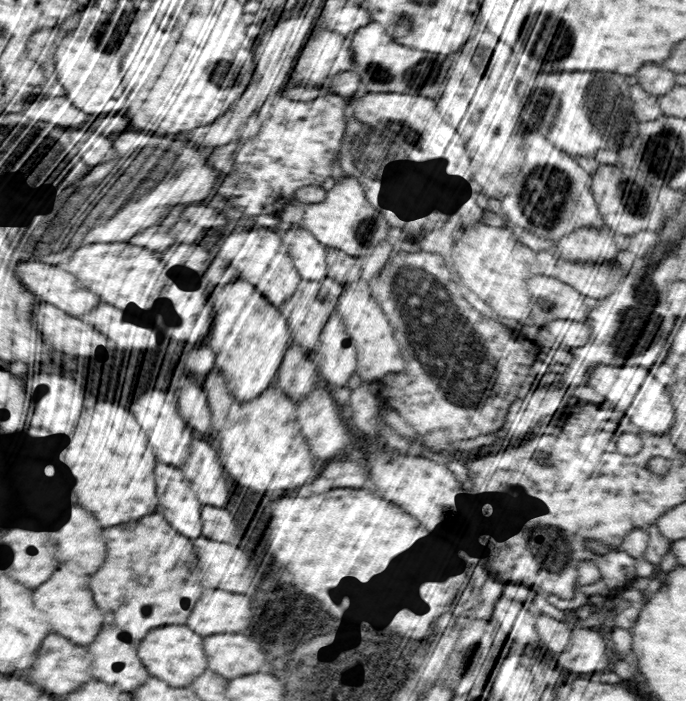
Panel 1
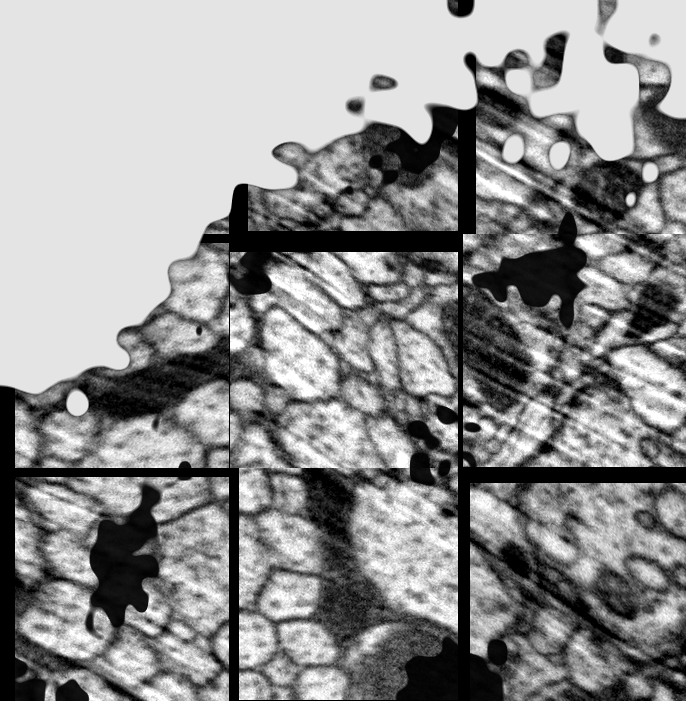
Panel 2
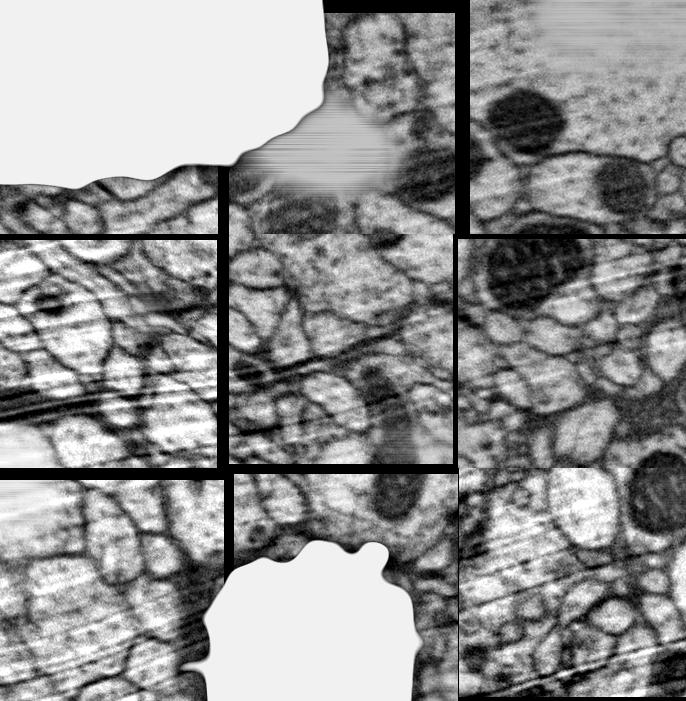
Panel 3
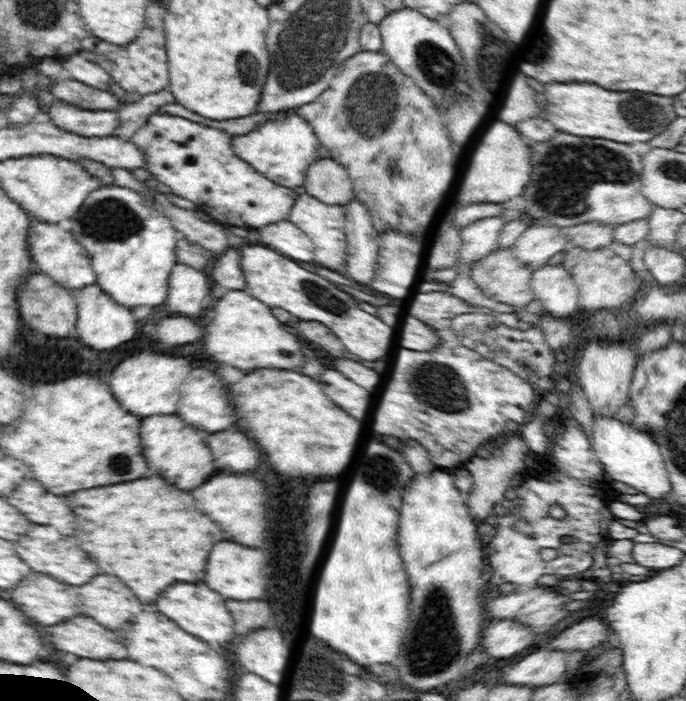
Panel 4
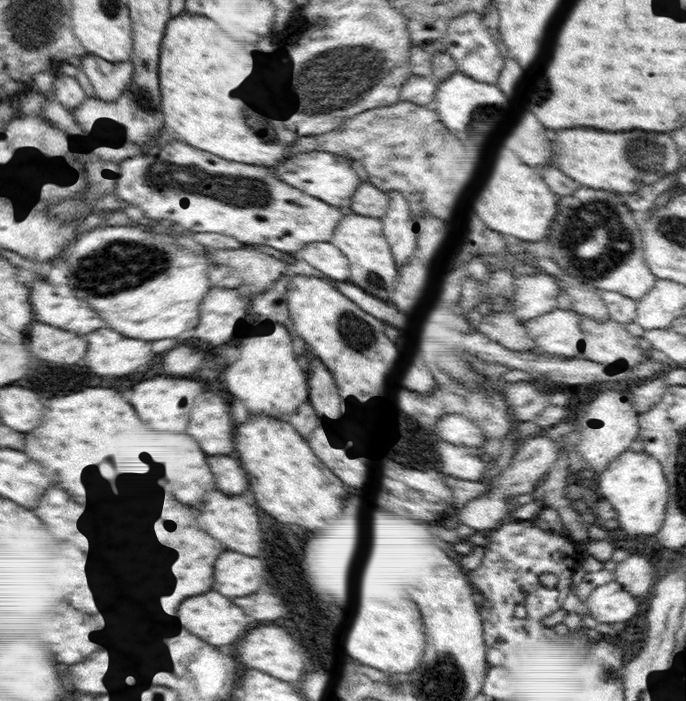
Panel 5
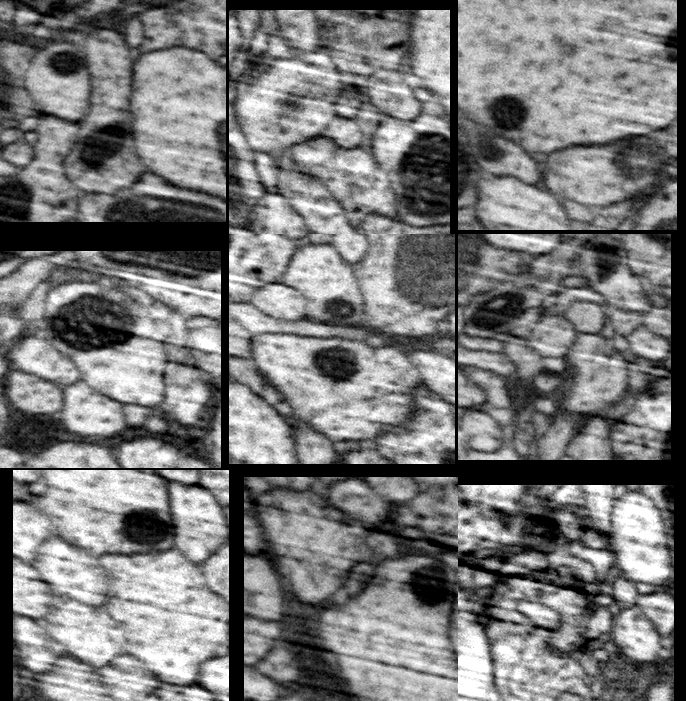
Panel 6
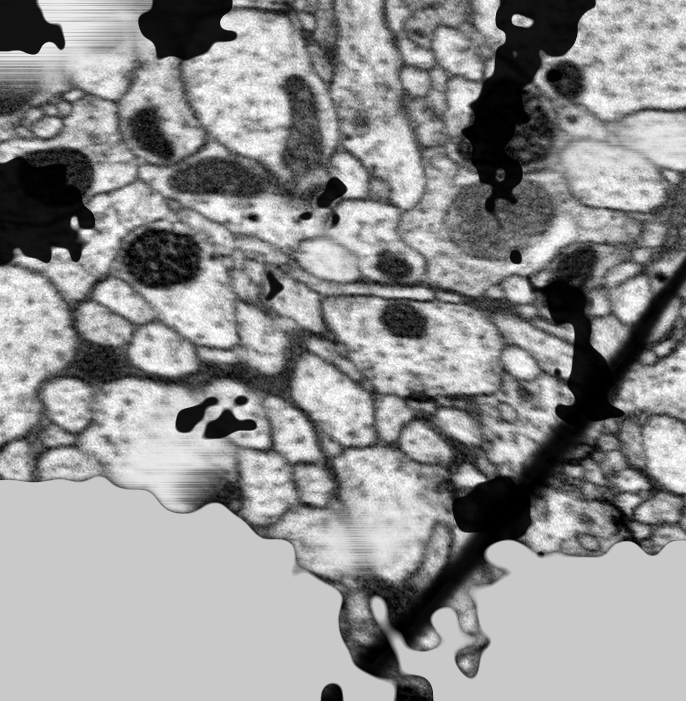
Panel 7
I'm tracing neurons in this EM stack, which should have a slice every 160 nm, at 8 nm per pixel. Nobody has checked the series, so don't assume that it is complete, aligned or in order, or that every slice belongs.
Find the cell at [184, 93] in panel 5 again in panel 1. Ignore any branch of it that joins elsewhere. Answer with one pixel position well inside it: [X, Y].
[189, 63]

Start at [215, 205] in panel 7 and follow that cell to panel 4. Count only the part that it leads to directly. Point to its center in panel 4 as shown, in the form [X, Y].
[196, 162]

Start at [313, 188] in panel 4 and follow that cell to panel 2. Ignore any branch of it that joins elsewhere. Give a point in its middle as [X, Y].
[353, 202]

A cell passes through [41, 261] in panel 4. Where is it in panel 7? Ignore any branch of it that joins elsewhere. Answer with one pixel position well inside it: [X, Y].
[116, 294]

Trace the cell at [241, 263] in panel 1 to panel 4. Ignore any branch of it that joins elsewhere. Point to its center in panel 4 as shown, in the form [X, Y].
[308, 296]

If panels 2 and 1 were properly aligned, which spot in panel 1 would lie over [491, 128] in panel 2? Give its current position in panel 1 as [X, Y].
[462, 128]

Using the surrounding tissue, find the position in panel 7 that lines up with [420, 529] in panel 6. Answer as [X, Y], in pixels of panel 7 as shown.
[486, 472]

